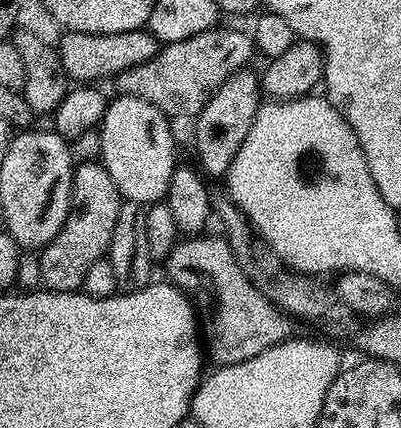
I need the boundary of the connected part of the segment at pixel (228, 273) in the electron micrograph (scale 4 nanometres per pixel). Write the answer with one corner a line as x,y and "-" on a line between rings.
189,236
178,241
177,247
165,259
163,269
169,273
167,278
172,285
180,286
194,299
204,294
209,297
213,319
209,322
208,357
210,354
218,367
238,366
294,337
294,319
270,302
264,290
237,262
235,252
224,237
205,237

